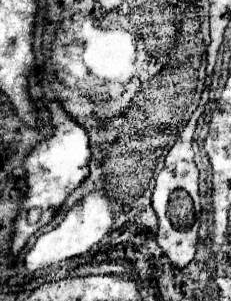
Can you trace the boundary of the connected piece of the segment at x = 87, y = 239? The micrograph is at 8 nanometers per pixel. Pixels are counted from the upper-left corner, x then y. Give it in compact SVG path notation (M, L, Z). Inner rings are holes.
M104 190L88 192L80 202L76 202L72 208L68 208L62 222L56 228L52 228L50 232L36 238L34 246L24 256L24 264L26 264L28 272L34 272L38 268L46 268L50 264L56 264L56 262L62 262L62 260L68 260L68 258L74 258L80 254L86 254L106 234L110 234L112 222L114 222L114 212L112 212L112 206L110 206L106 192Z

